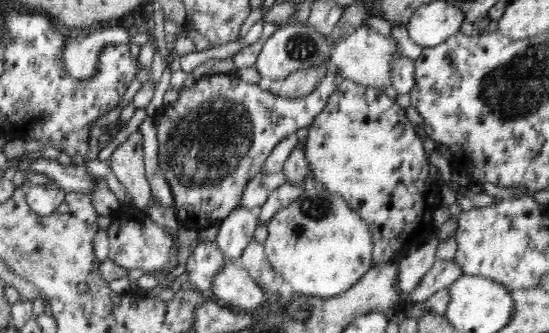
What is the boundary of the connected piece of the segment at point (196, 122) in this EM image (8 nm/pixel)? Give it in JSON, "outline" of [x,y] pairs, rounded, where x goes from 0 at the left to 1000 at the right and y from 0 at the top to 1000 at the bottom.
{"outline":[[[617,207],[596,216],[566,282],[536,297],[497,282],[475,252],[439,243],[430,222],[370,228],[344,267],[333,264],[322,306],[290,327],[277,351],[286,375],[290,495],[315,574],[315,616],[328,679],[362,697],[364,688],[379,688],[388,670],[399,670],[432,625],[452,541],[477,517],[481,486],[505,429],[526,402],[539,399],[545,384],[561,384],[574,348],[588,336],[599,288],[610,276],[614,222]]]}

